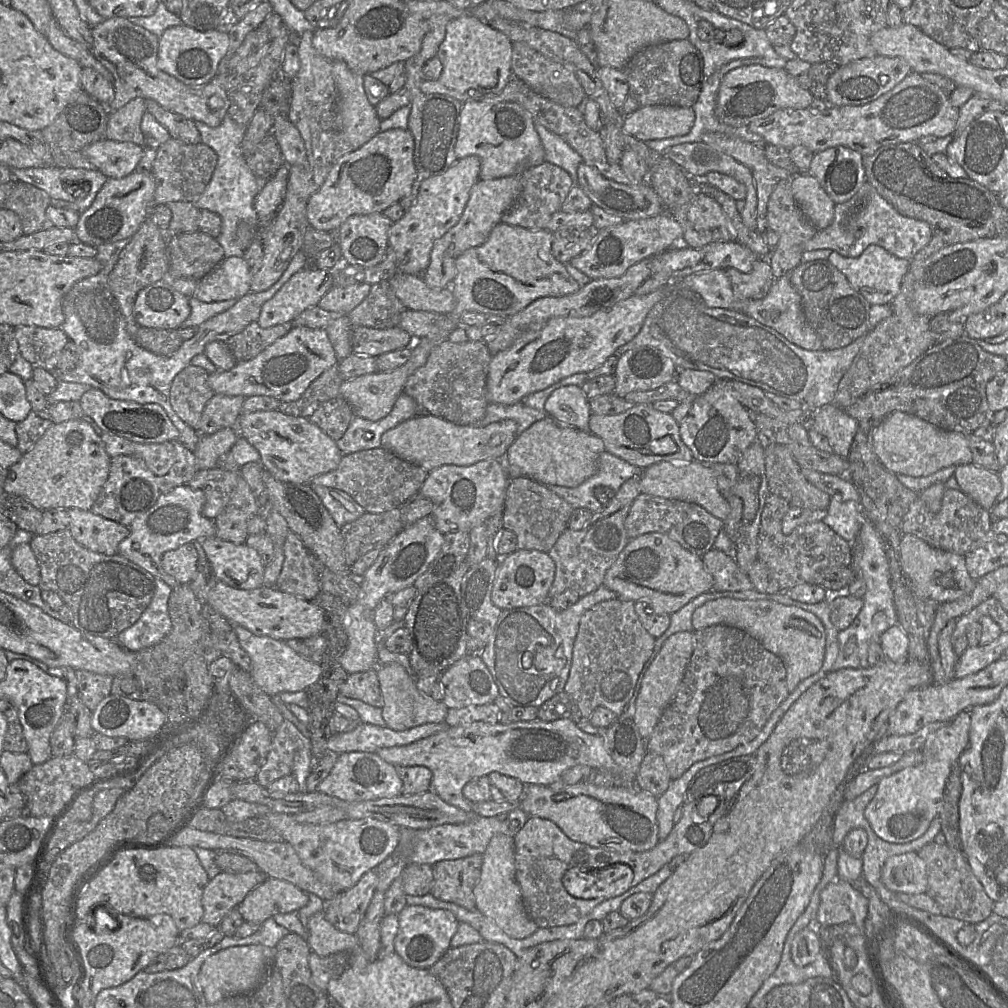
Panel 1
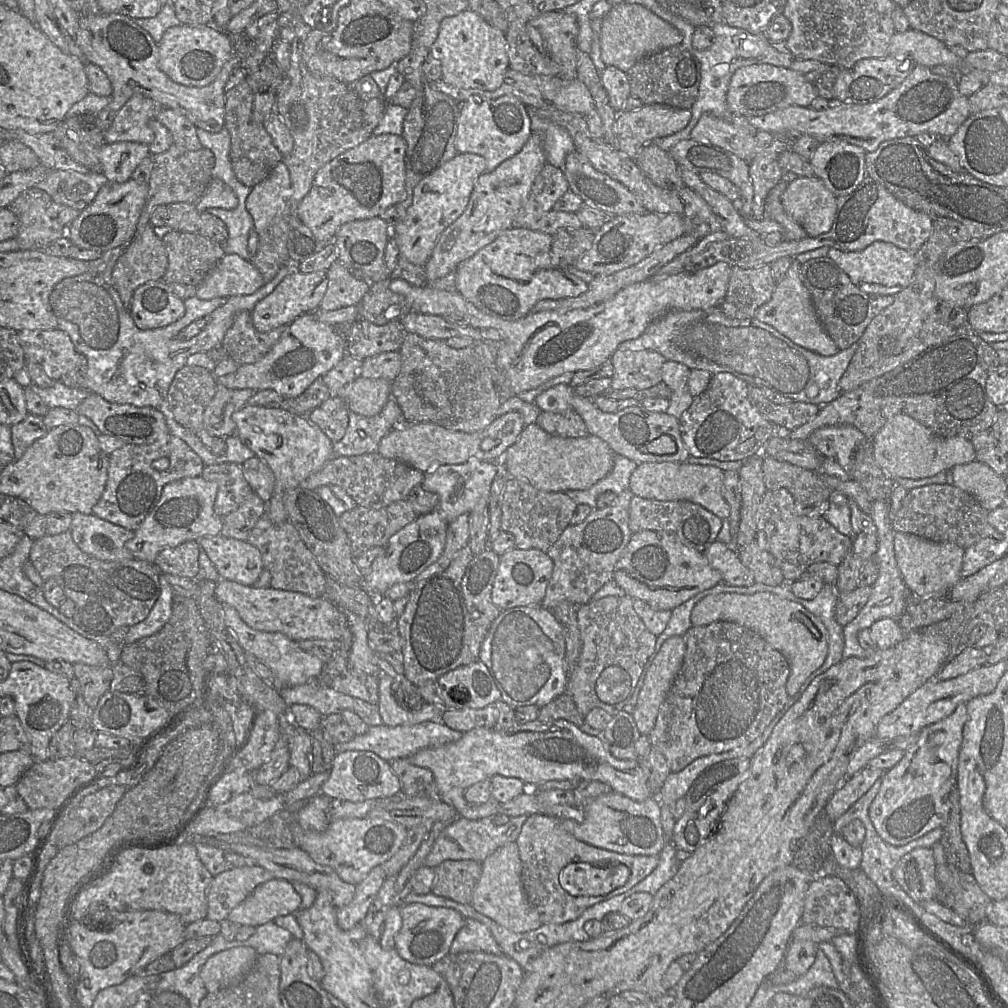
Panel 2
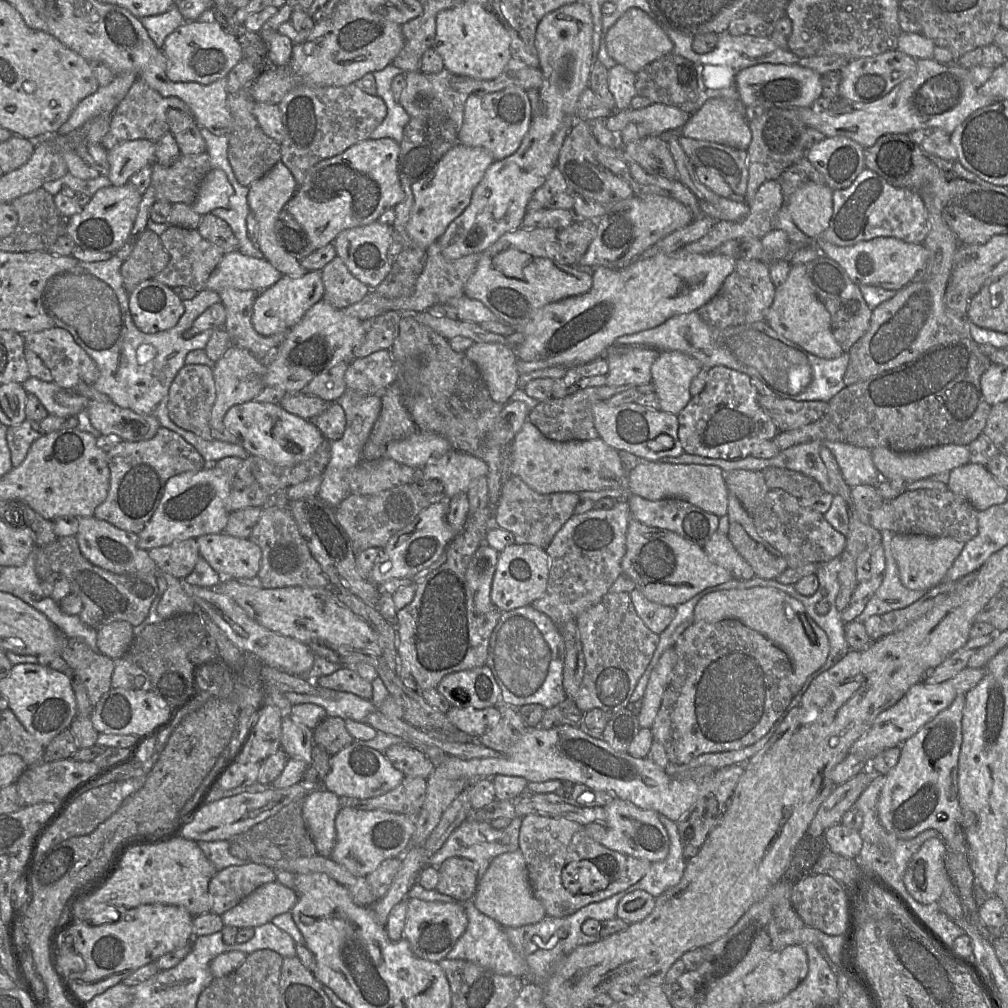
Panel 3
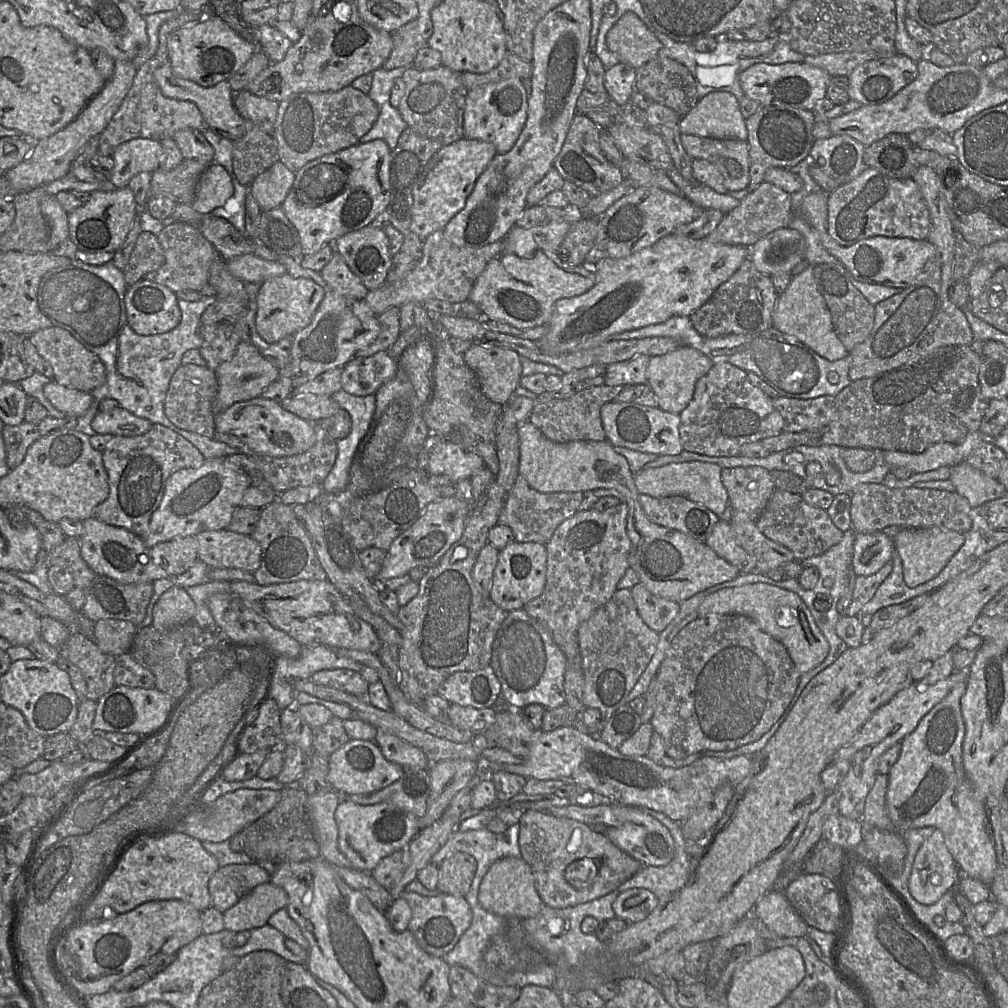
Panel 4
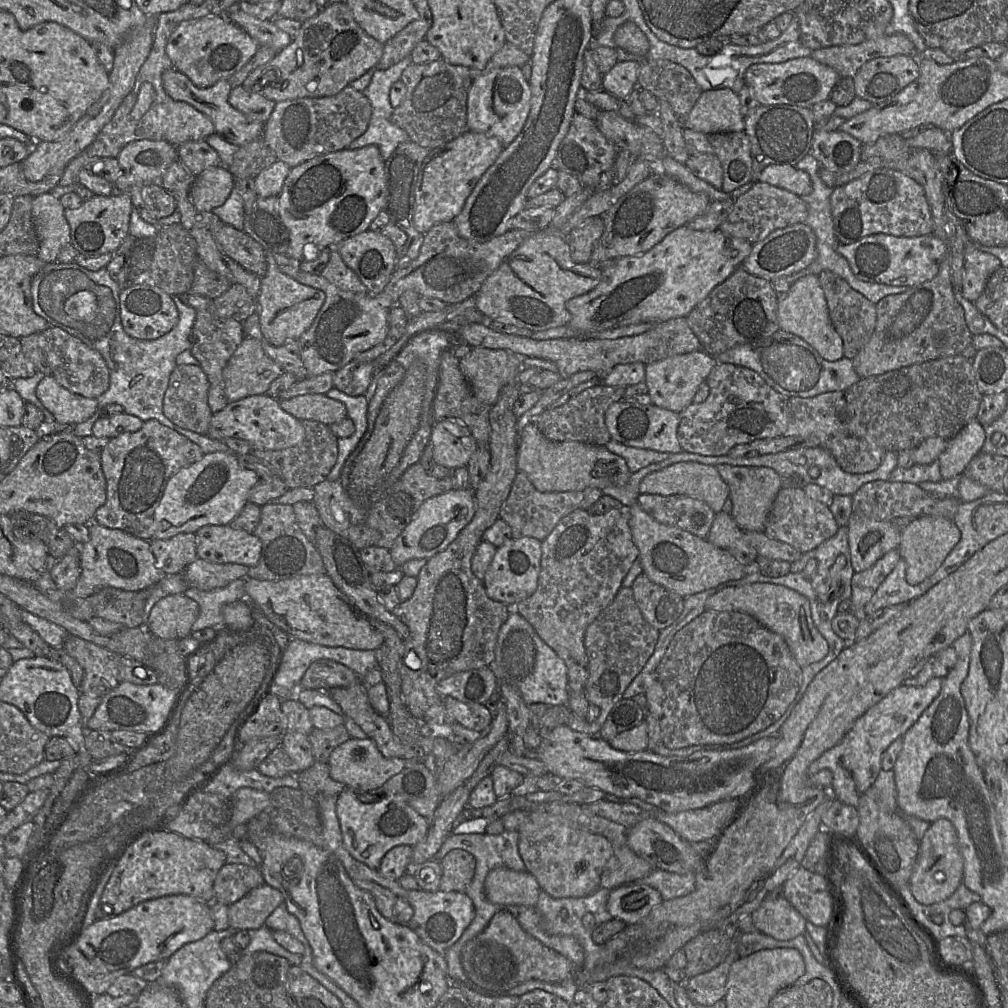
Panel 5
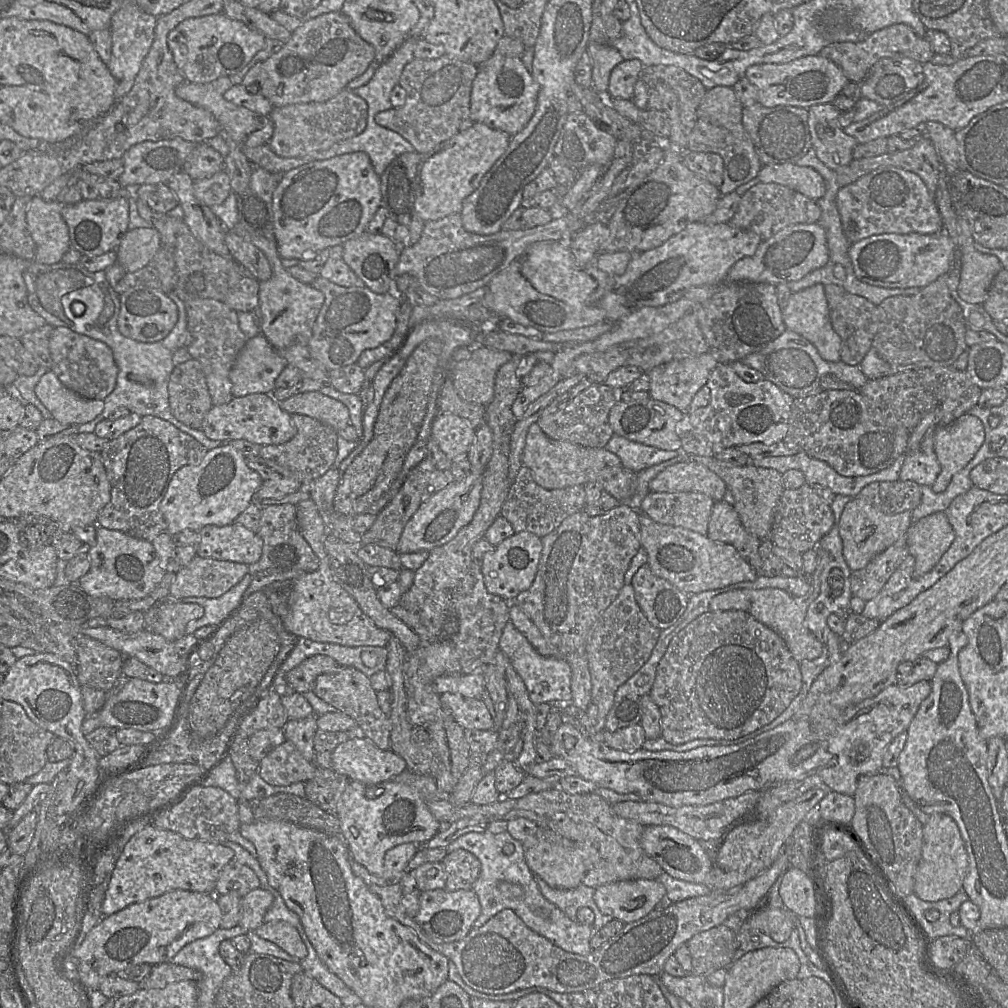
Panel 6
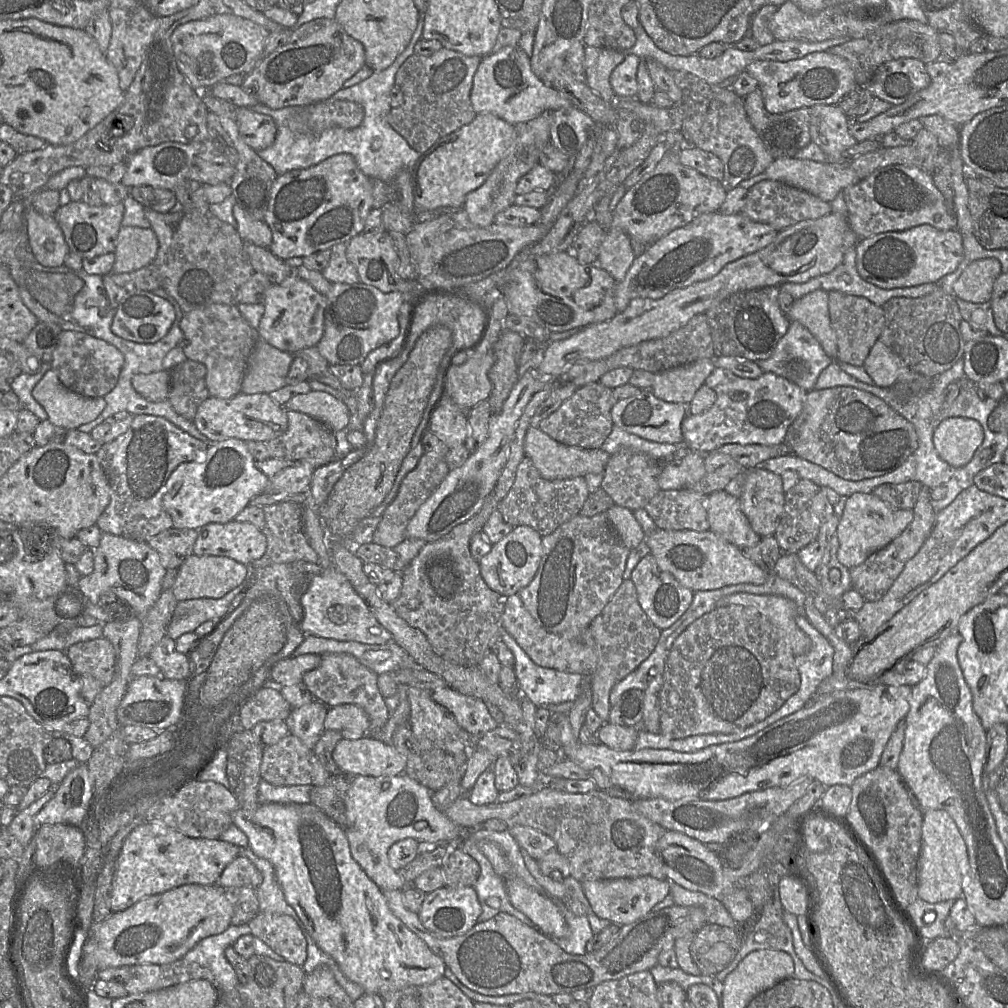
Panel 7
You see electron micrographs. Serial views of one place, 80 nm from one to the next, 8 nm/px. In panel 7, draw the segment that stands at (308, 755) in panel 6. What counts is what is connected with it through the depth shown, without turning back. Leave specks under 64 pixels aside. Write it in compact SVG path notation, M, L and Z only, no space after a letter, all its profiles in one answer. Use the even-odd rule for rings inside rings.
M316 699L301 707L292 708L285 720L289 734L295 735L308 748L314 750L314 746L325 730L324 720L328 708Z

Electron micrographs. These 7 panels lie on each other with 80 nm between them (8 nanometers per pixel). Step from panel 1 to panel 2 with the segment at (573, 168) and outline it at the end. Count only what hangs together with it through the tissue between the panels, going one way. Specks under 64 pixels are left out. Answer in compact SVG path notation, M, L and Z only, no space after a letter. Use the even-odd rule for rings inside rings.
M530 109L531 130L541 135L543 140L543 148L546 156L546 161L564 171L565 160L568 154L575 151L575 145L568 131L546 119L538 118L533 112L536 109Z

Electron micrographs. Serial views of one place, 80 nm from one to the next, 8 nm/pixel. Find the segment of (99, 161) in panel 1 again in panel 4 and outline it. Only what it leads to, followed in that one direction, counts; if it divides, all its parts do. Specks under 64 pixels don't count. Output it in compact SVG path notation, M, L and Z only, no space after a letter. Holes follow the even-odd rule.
M136 138L124 142L116 147L112 154L114 168L110 180L116 188L126 187L136 174L140 172L153 173L159 169L162 156L163 146L158 140Z

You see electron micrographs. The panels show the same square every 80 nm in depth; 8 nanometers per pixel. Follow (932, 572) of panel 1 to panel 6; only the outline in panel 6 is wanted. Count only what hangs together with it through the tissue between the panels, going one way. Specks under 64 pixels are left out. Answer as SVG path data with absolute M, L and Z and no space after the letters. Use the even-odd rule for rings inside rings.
M937 512L912 522L905 537L915 559L914 577L921 577L939 562L954 541L955 532L945 512Z

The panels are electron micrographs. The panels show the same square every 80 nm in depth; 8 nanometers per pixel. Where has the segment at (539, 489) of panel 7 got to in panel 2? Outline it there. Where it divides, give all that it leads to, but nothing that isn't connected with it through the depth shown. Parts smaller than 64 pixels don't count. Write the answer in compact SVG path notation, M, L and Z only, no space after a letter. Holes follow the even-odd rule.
M508 476L502 497L501 530L514 536L518 549L547 552L570 525L576 506L564 492L541 491L523 480Z

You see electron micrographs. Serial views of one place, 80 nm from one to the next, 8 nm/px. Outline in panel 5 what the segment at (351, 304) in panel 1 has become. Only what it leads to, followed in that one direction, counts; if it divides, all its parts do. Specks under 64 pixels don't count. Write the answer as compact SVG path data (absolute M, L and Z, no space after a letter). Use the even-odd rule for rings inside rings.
M336 247L331 248L330 259L320 275L341 290L354 293L368 292L357 274L344 263Z

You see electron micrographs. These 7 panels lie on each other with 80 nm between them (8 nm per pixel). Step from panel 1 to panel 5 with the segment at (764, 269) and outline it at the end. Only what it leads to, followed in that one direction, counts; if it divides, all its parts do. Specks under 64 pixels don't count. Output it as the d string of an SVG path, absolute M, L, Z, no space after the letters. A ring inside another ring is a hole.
M742 265L717 285L686 317L701 343L702 350L717 356L730 348L766 339L780 330L778 325L778 297L772 282L754 276Z

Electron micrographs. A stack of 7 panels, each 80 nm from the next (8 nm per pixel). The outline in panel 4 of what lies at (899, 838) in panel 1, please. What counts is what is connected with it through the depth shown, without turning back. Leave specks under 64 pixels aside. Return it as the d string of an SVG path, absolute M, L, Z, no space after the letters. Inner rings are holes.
M967 682L956 684L902 741L902 751L888 774L886 805L897 831L927 826L940 829L962 874L990 886L997 869L986 803L968 781L962 761L965 724L961 698Z

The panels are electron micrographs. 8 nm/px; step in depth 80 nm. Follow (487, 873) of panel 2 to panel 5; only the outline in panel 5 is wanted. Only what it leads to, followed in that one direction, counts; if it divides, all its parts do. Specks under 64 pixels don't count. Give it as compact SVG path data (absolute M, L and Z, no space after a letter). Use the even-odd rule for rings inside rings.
M506 867L492 869L484 881L484 893L493 904L536 906L540 893L536 878L528 871L514 871Z

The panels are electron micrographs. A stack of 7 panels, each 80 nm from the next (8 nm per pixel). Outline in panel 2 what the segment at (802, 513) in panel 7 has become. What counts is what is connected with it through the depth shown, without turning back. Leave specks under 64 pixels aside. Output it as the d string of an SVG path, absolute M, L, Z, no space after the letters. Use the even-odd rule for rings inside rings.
M781 488L767 490L757 510L757 543L775 558L786 583L800 580L812 564L840 565L850 550L850 537L840 533L823 517L797 515L795 505L790 492Z

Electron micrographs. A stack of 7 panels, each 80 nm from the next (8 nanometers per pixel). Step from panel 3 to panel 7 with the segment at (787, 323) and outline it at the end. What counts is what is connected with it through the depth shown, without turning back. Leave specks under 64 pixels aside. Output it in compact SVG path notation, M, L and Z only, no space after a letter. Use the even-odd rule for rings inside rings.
M818 289L794 300L786 315L807 328L827 356L836 359L837 338L830 322L828 292Z

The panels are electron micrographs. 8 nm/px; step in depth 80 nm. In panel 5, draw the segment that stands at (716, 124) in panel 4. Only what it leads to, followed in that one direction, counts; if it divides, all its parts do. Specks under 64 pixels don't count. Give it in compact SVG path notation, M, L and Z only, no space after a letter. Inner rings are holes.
M729 88L703 91L684 128L708 134L744 131L738 95Z

